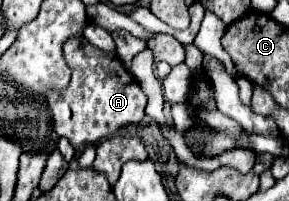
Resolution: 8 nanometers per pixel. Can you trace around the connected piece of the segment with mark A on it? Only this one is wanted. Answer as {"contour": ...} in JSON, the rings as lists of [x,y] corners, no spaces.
{"contour":[[[79,36],[65,42],[65,62],[71,68],[69,86],[59,94],[47,94],[53,112],[53,126],[59,136],[65,136],[75,148],[79,148],[83,144],[97,144],[121,126],[141,122],[147,96],[115,54],[105,54]]]}

